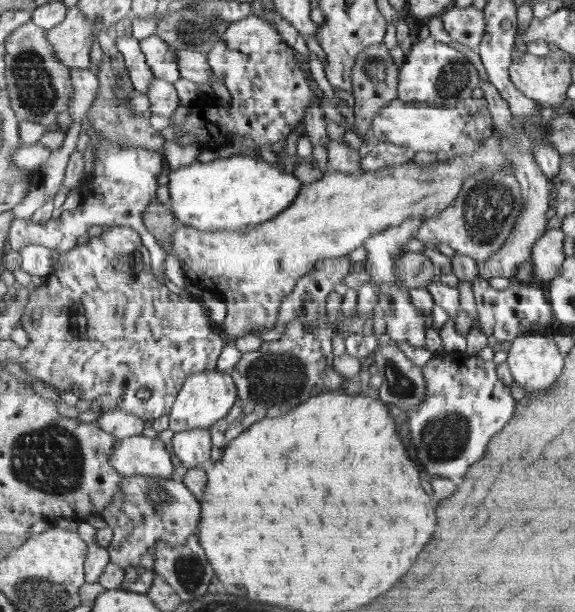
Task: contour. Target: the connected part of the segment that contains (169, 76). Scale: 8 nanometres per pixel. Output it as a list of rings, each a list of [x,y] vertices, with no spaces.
[[[156,33],[140,39],[140,49],[145,53],[148,66],[156,78],[174,84],[183,77],[178,53]]]

